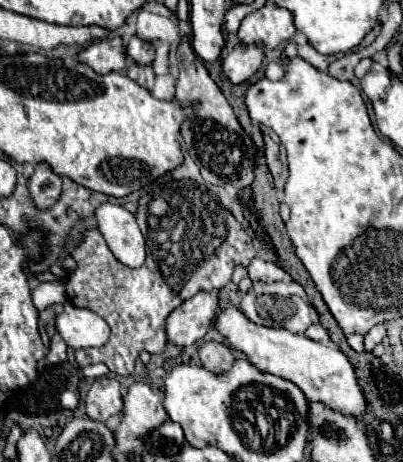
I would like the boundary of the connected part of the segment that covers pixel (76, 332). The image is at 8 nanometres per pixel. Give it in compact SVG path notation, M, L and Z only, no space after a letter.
M63 304L63 312L57 316L57 332L71 348L103 346L109 338L109 326L91 310Z

